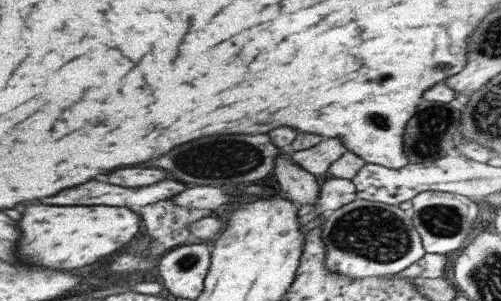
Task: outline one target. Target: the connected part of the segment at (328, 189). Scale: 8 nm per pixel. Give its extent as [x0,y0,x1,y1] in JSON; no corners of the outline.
[300,177,357,225]

